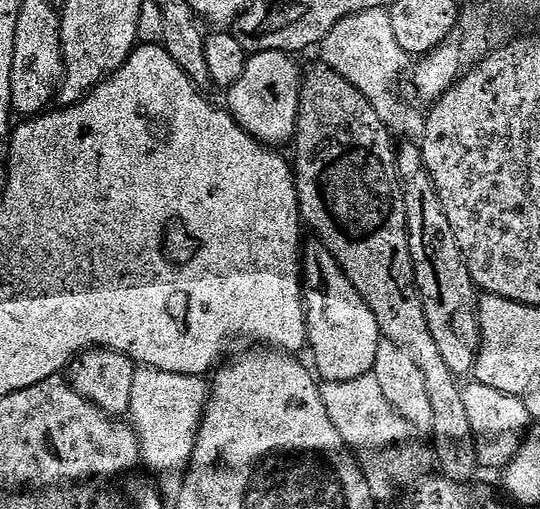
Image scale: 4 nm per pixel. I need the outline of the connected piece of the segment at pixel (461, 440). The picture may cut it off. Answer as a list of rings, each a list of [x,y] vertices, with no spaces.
[[[317,63],[312,70],[305,72],[302,77],[300,86],[300,110],[298,111],[298,119],[296,120],[296,135],[294,138],[294,146],[296,145],[296,161],[294,157],[294,176],[296,179],[296,198],[300,204],[300,215],[305,226],[308,225],[313,229],[318,240],[327,247],[334,259],[337,261],[338,267],[349,277],[350,283],[357,288],[358,294],[362,295],[362,299],[366,301],[374,315],[377,317],[378,327],[380,328],[383,340],[393,341],[398,343],[406,351],[410,351],[410,355],[414,355],[414,363],[418,363],[418,367],[422,367],[422,375],[426,375],[426,392],[430,394],[430,411],[434,411],[434,419],[432,420],[432,428],[430,436],[432,436],[432,445],[430,441],[430,449],[436,452],[436,465],[443,476],[450,478],[452,481],[461,483],[471,482],[472,476],[475,475],[476,469],[481,468],[480,460],[478,459],[478,443],[474,439],[474,431],[470,427],[470,415],[466,411],[466,403],[464,402],[464,390],[461,382],[456,374],[450,371],[450,367],[446,367],[446,363],[442,360],[442,354],[438,351],[438,346],[434,343],[434,335],[430,335],[430,327],[426,323],[426,315],[422,307],[422,299],[420,298],[420,289],[416,285],[416,272],[414,271],[414,263],[410,255],[410,239],[408,238],[408,216],[406,215],[406,207],[404,206],[404,189],[400,185],[400,172],[396,166],[396,151],[397,146],[392,145],[394,140],[393,134],[384,126],[382,119],[378,119],[378,111],[374,111],[374,107],[366,99],[366,95],[362,95],[362,91],[358,91],[358,87],[354,87],[354,83],[346,83],[346,79],[342,79],[342,75],[338,75],[338,71],[334,71],[329,65]]]

